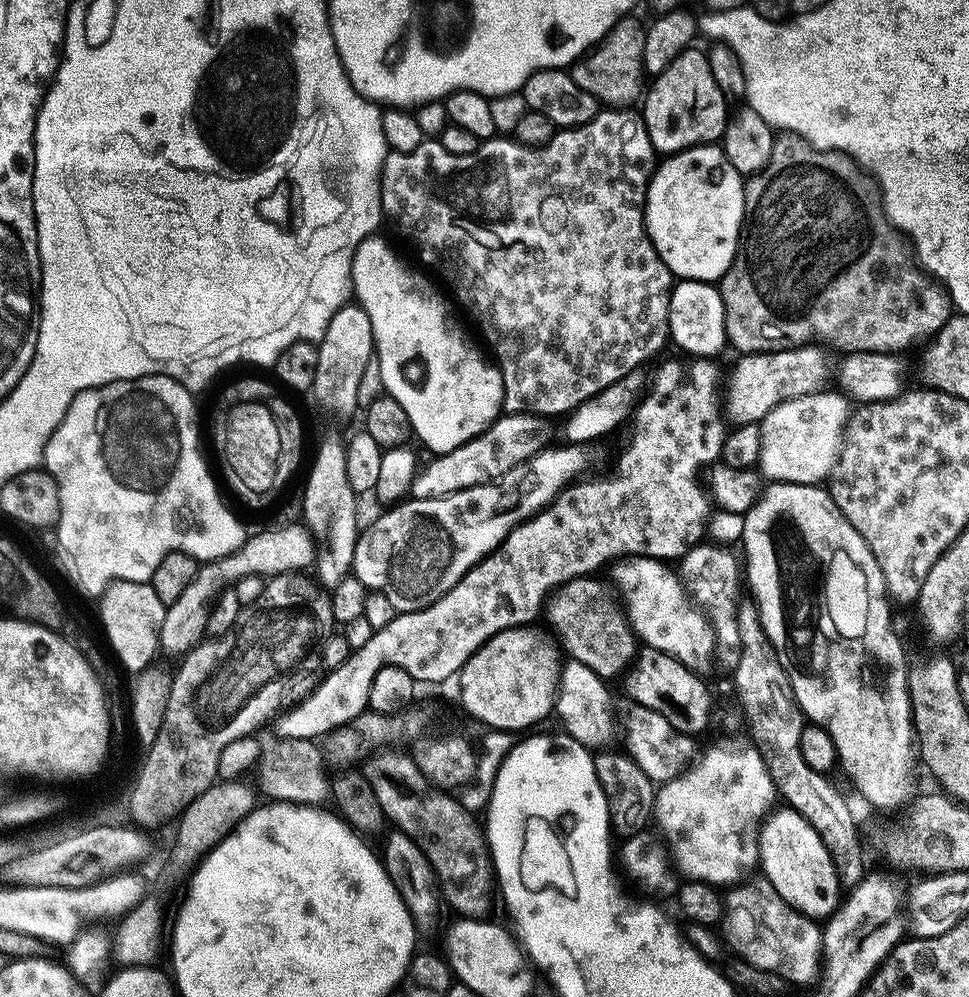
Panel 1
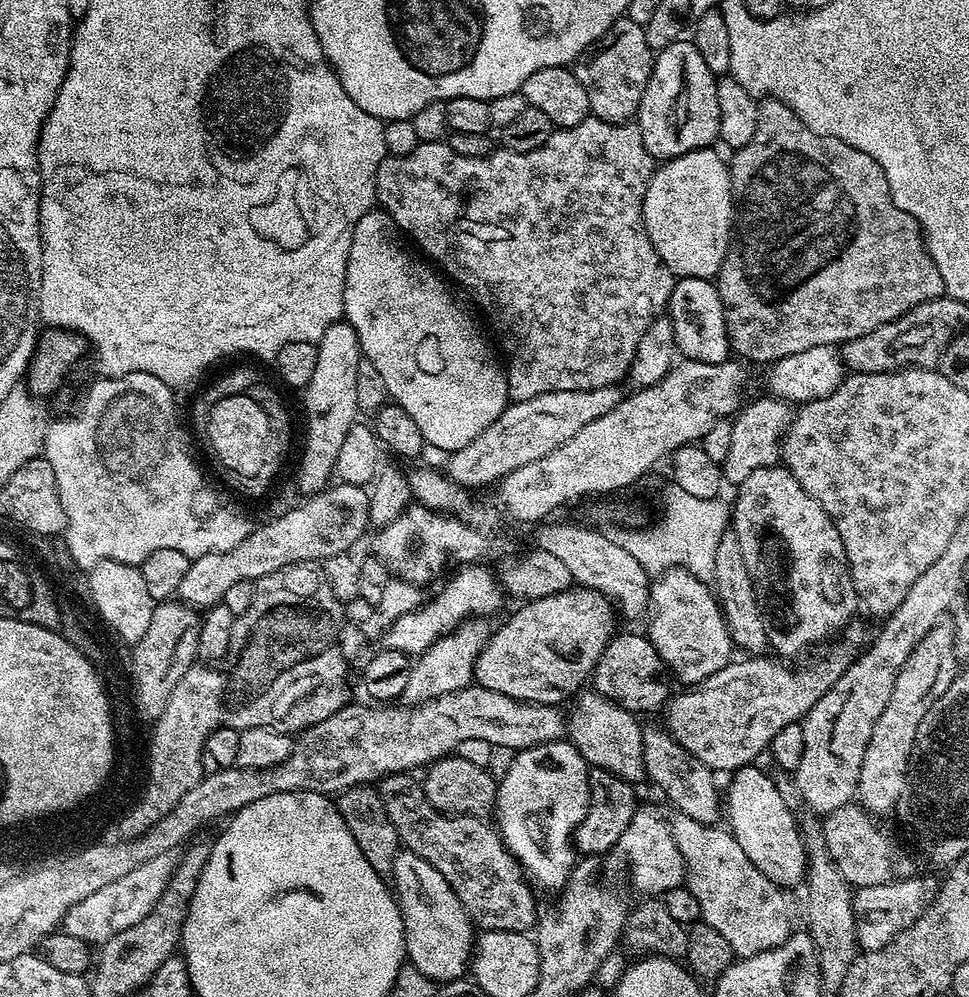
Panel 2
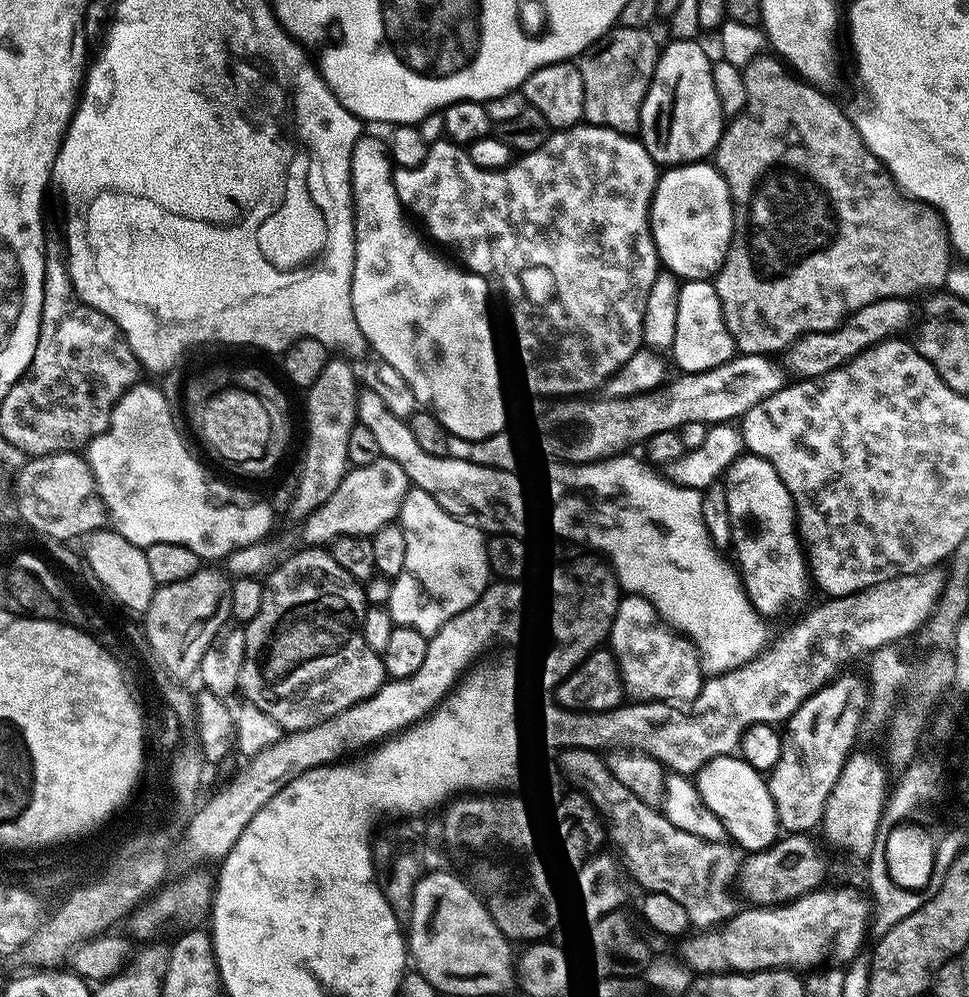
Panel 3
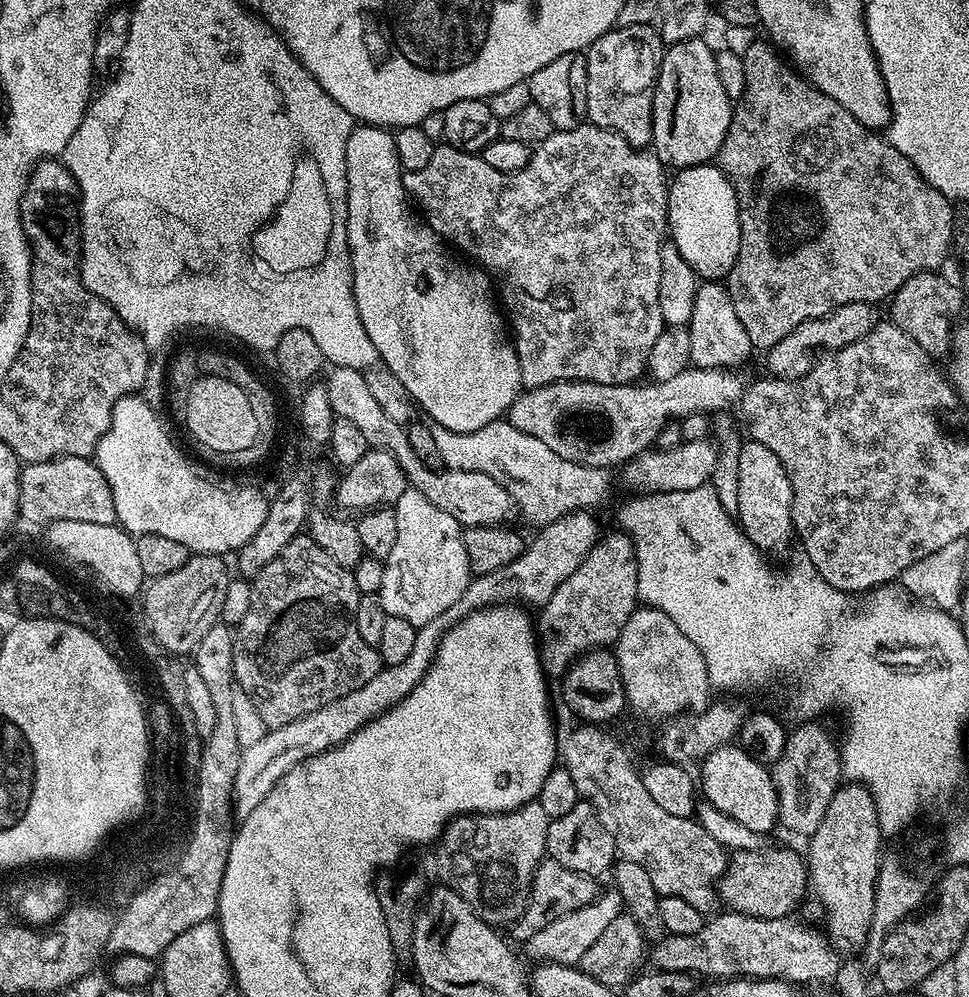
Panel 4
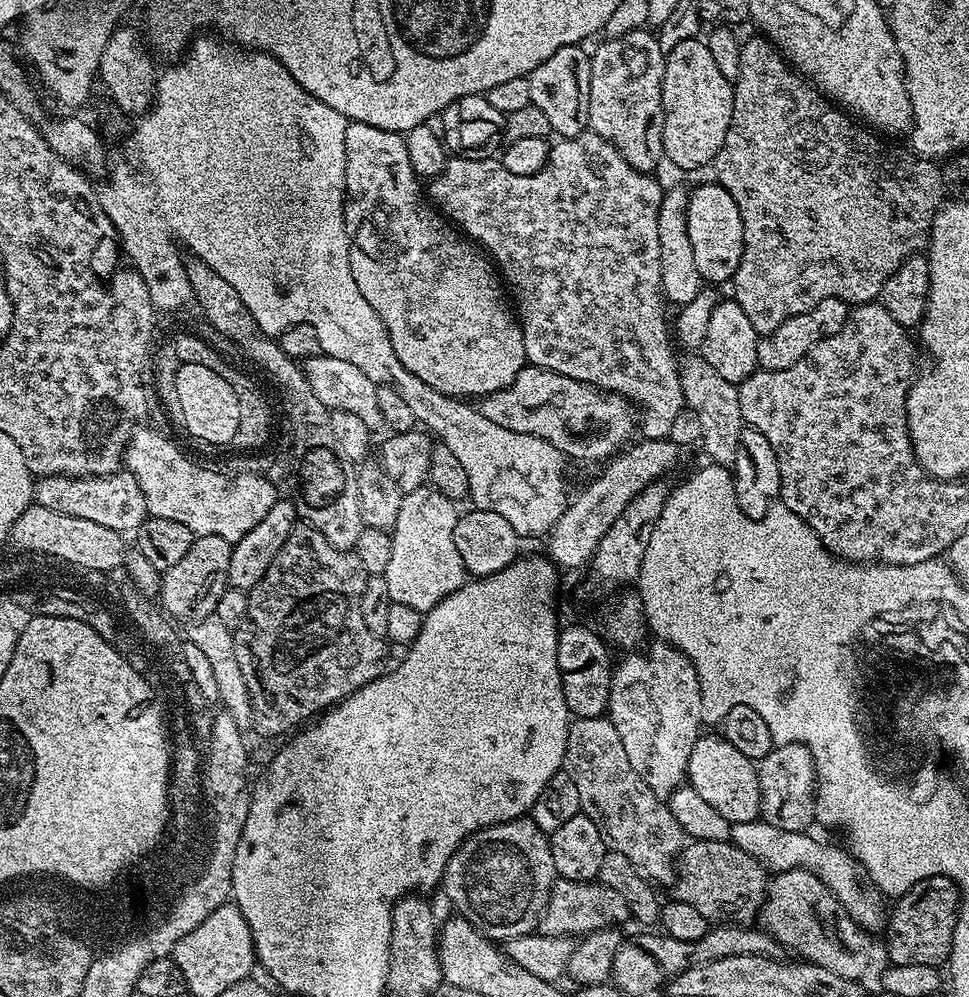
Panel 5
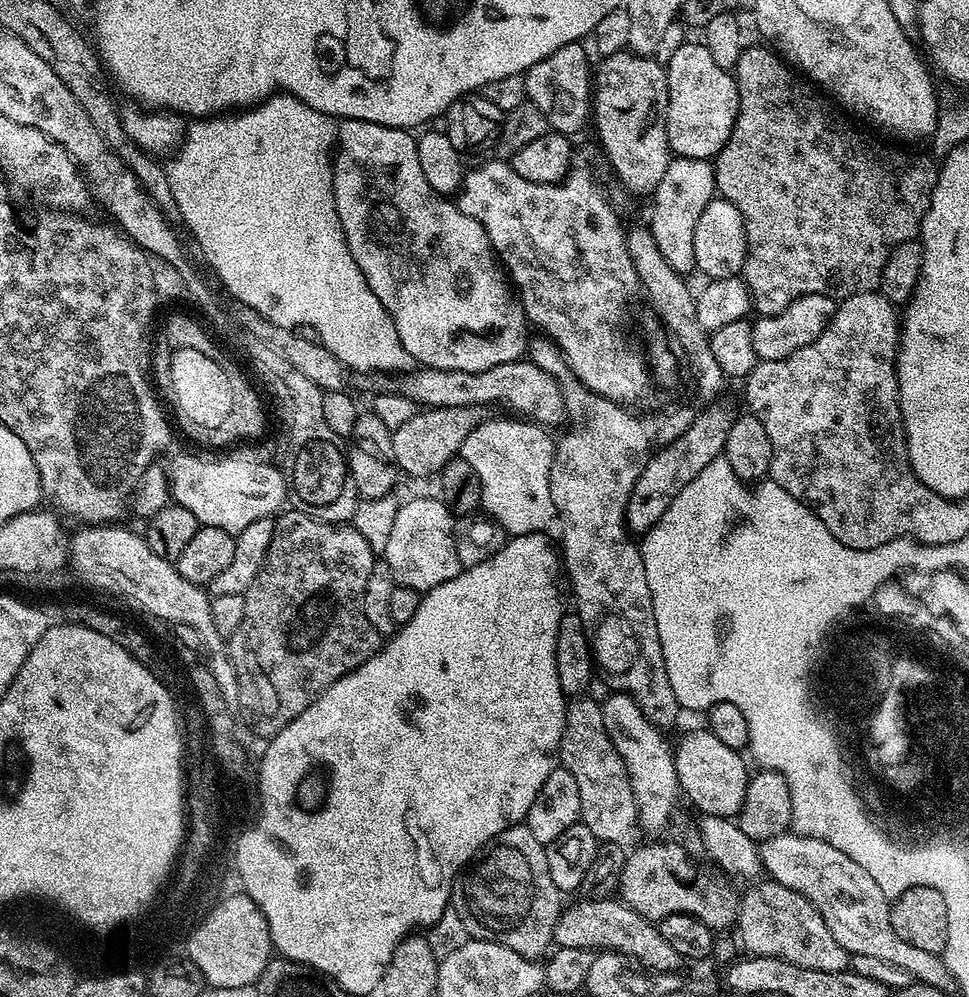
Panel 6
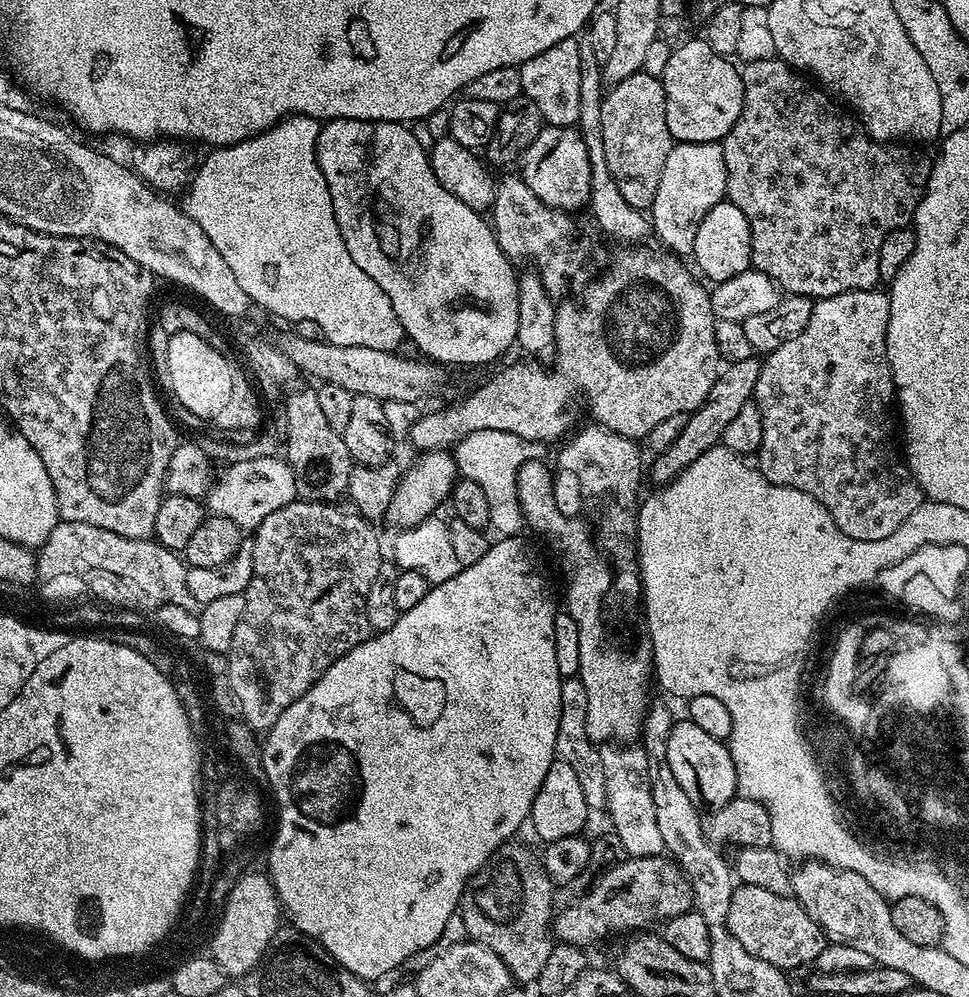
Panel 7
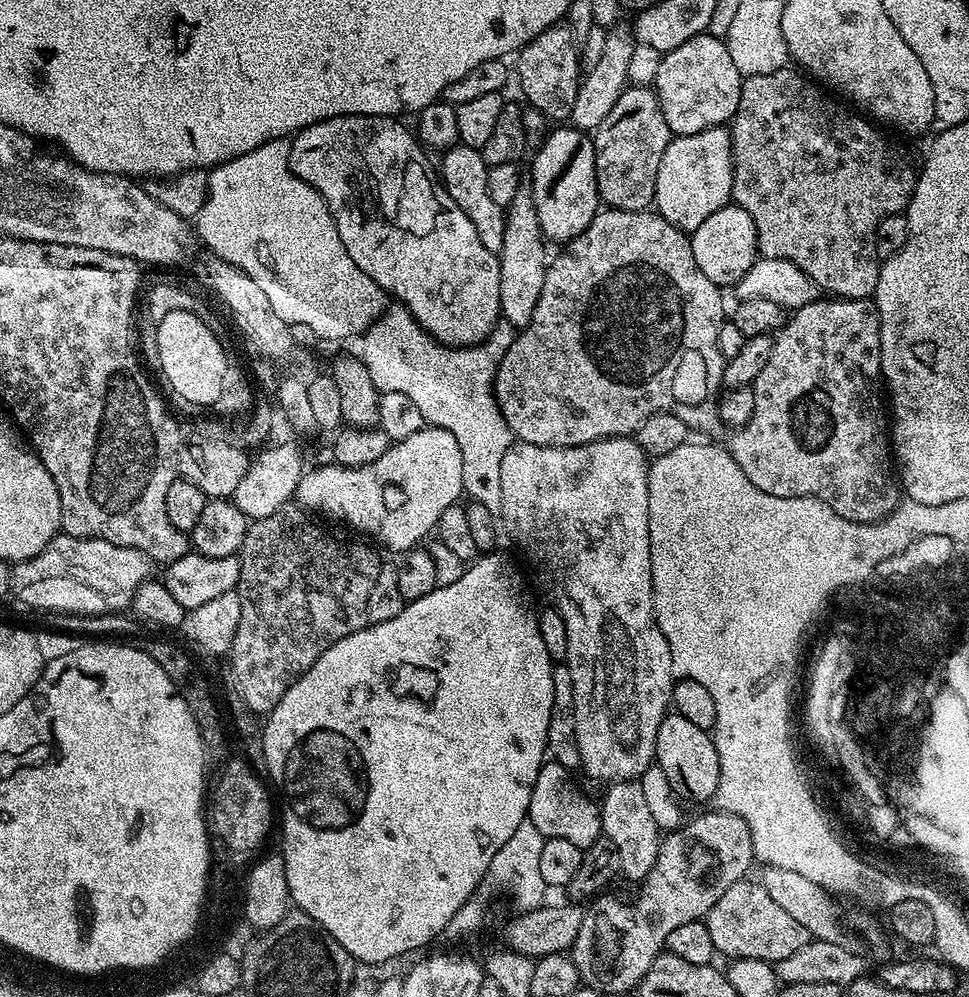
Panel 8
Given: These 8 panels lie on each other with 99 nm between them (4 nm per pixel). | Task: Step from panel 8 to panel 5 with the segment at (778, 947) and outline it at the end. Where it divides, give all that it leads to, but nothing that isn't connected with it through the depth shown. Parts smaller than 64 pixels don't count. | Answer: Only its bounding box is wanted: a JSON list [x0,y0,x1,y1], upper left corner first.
[758,868,872,981]

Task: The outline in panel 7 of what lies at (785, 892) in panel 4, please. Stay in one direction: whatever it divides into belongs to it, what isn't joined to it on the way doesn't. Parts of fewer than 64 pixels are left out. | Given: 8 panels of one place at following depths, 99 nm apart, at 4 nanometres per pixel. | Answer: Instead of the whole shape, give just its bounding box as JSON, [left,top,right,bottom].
[552,855,694,949]

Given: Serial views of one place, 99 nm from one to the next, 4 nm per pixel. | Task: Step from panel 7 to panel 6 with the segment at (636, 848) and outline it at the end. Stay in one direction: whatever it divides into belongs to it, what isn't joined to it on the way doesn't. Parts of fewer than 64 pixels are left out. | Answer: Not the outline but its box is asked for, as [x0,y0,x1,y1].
[603,691,682,832]

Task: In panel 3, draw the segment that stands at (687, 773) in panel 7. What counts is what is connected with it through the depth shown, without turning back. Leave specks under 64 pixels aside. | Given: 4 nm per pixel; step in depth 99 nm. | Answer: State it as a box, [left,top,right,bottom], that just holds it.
[694,754,782,853]

